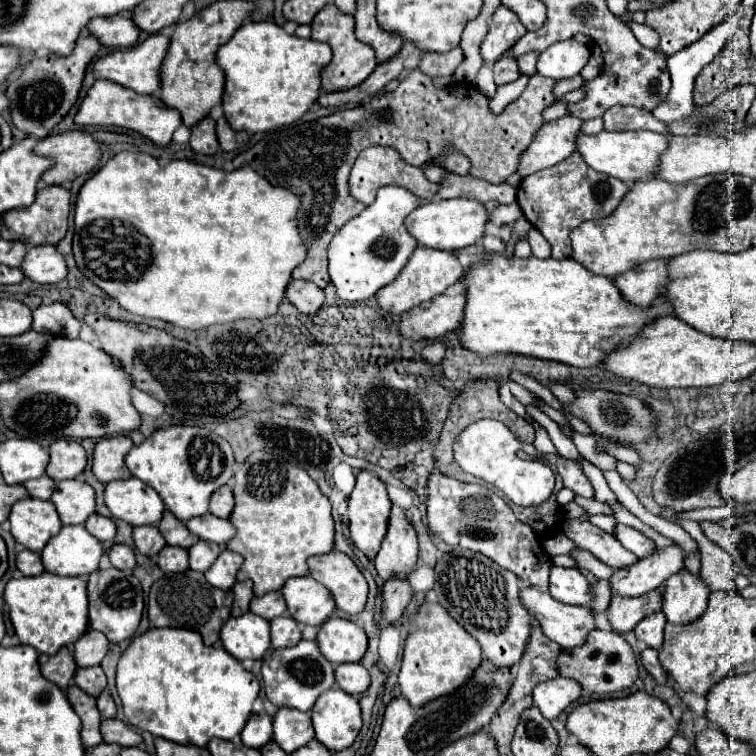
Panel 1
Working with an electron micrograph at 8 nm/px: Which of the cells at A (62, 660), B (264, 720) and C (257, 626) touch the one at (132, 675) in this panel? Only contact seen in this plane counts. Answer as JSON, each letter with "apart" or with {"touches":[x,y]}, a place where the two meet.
{"A":"apart","B":{"touches":[245,725]},"C":{"touches":[229,652]}}

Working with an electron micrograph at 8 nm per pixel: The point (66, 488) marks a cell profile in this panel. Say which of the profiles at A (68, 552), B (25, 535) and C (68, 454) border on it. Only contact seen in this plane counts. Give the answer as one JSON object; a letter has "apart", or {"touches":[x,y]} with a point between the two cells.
{"A":{"touches":[73,524]},"B":{"touches":[57,511]},"C":{"touches":[68,479]}}

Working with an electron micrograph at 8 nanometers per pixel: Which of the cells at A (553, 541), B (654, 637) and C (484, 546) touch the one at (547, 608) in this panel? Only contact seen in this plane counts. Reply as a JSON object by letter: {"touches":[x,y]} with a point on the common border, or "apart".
{"A":"apart","B":"apart","C":{"touches":[528,584]}}

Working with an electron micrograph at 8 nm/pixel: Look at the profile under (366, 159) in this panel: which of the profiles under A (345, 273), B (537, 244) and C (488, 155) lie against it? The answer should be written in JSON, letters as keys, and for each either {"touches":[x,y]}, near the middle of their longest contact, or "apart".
{"A":{"touches":[397,186]},"B":"apart","C":{"touches":[388,147]}}

